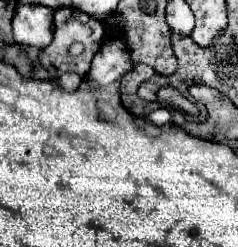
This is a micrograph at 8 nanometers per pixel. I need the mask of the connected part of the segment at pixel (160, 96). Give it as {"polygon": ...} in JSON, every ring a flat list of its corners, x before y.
{"polygon":[[164,85,158,89,156,93,156,99,160,105,166,105,166,107,172,107,172,109,180,109,184,111,186,115,194,115,196,117,196,107,192,105,192,101,188,101,178,89,174,89,172,85]]}

